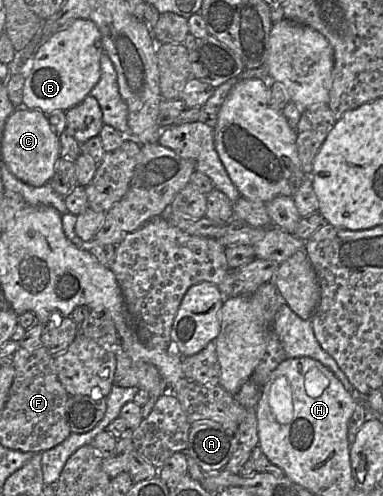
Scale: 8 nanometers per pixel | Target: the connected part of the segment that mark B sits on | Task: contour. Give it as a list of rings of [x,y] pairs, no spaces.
[[[76,19],[54,33],[38,47],[23,71],[23,107],[39,109],[50,115],[55,111],[67,111],[81,103],[100,79],[100,58],[103,52],[101,33],[89,19]]]

